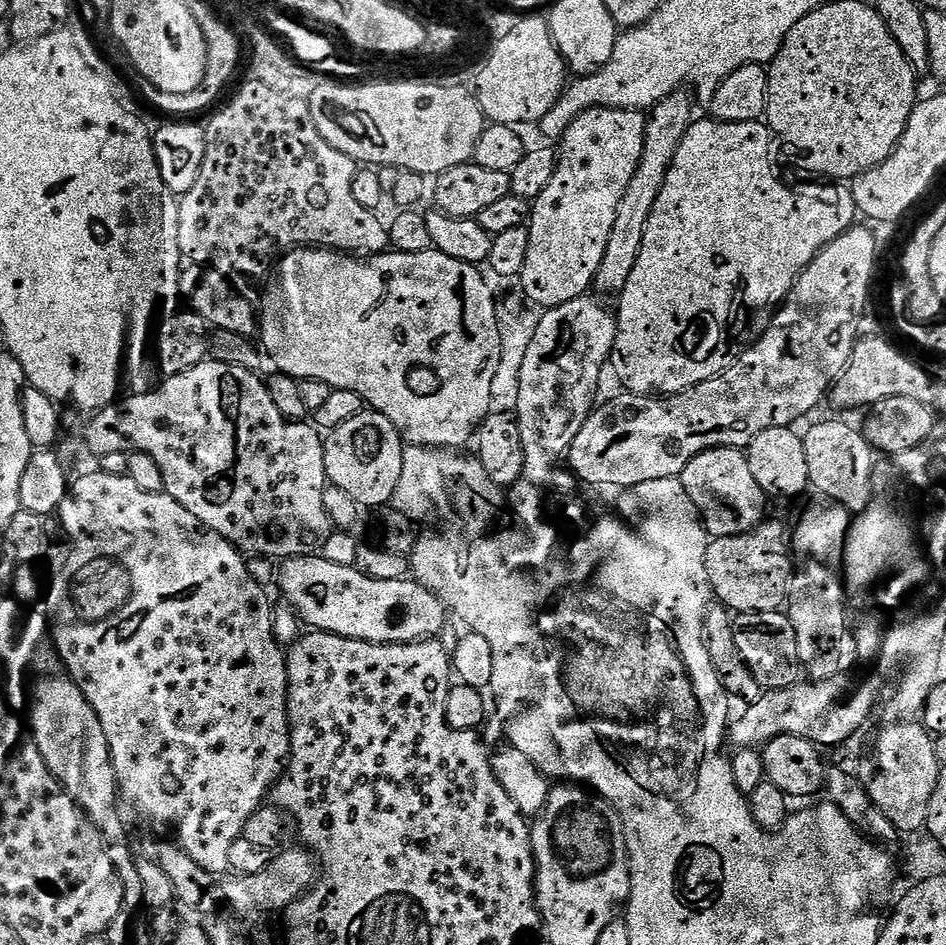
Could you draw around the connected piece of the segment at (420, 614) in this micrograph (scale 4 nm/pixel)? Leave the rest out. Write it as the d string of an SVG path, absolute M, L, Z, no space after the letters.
M317 554L314 556L293 556L285 559L281 564L284 565L280 568L280 588L284 591L285 598L289 600L285 601L287 601L292 611L300 617L301 621L303 621L309 629L317 632L338 634L344 638L354 638L355 640L374 642L375 644L409 644L414 640L431 640L439 637L441 635L439 632L444 628L444 612L446 616L446 605L444 601L415 578L399 580L398 582L378 582L378 578L370 578L366 574L362 574L360 569L353 566L351 563L348 563L349 565L339 564L336 560L327 560L327 558L324 557L324 554Z

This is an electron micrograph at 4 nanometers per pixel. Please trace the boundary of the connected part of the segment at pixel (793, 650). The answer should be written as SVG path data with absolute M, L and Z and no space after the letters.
M783 611L739 613L734 620L734 642L738 642L738 654L742 654L746 666L750 666L750 674L754 674L754 678L758 678L761 689L785 688L801 679L798 638L794 638L794 626Z

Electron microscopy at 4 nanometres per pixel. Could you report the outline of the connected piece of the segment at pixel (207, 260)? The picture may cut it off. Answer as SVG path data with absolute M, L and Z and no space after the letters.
M255 78L249 80L249 84L242 85L240 93L221 112L213 111L211 113L211 115L213 114L212 121L204 128L206 158L202 158L202 171L199 172L198 179L194 181L194 187L186 190L186 194L179 197L178 246L180 255L185 261L196 266L207 266L213 272L220 272L244 297L255 301L261 295L266 277L273 271L274 265L281 259L282 254L297 246L315 246L366 257L385 251L389 247L389 242L385 221L380 221L373 209L361 206L354 198L352 187L358 171L356 161L350 159L346 154L342 154L342 150L334 150L334 146L330 146L330 142L326 142L326 138L322 138L322 133L318 130L317 123L314 122L314 114L310 110L307 99L303 95L300 97L299 94L274 90L273 87L263 85Z

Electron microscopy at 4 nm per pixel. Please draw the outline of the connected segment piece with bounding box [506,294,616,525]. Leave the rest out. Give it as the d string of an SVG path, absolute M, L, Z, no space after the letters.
M585 294L570 302L562 302L562 306L547 309L540 317L534 338L527 347L526 358L523 359L514 415L518 430L522 430L524 475L507 489L506 495L516 518L525 525L535 525L541 519L539 516L544 508L544 487L546 490L551 485L553 472L567 457L574 438L578 438L578 430L582 430L586 418L592 413L597 403L596 391L600 388L600 375L604 368L606 372L606 365L612 359L612 349L616 347L616 312L608 309L599 299L603 300L599 295Z

